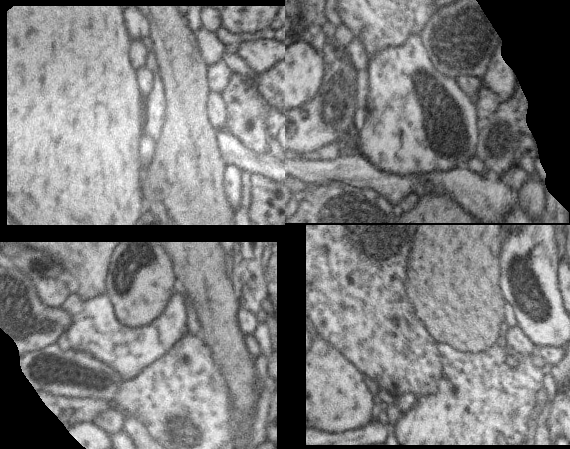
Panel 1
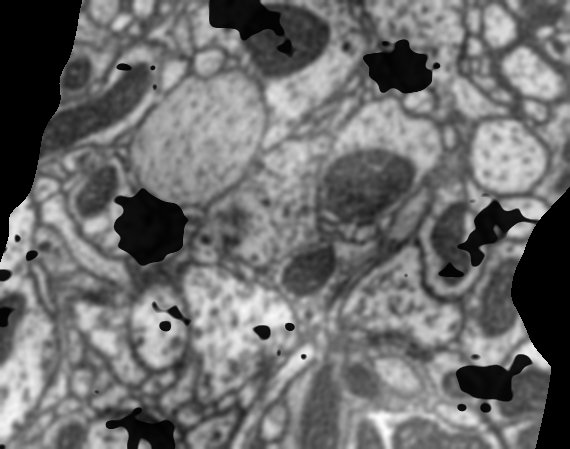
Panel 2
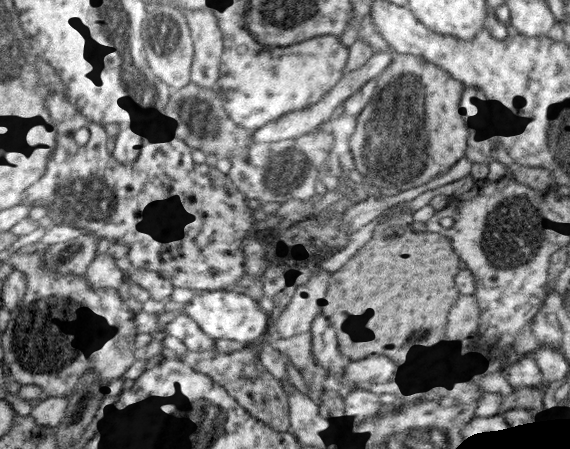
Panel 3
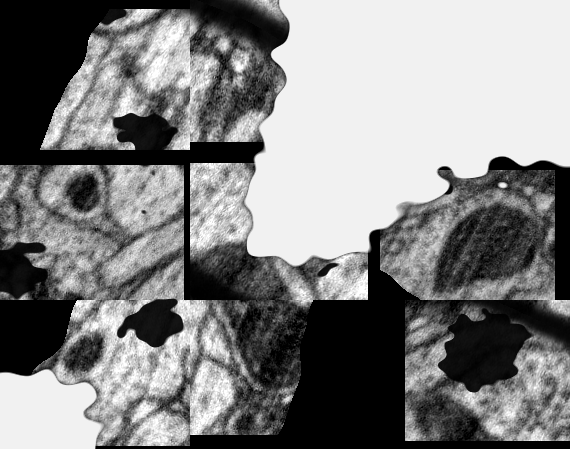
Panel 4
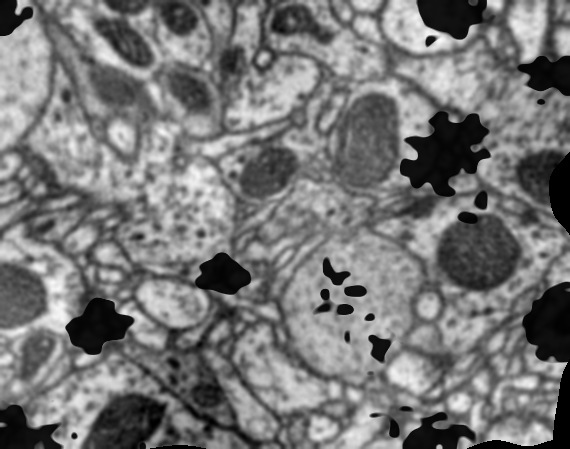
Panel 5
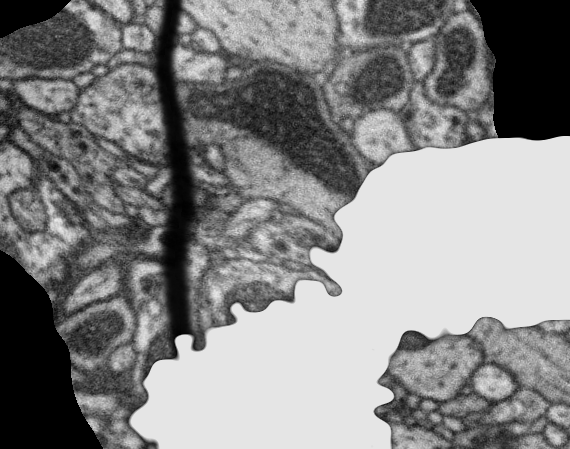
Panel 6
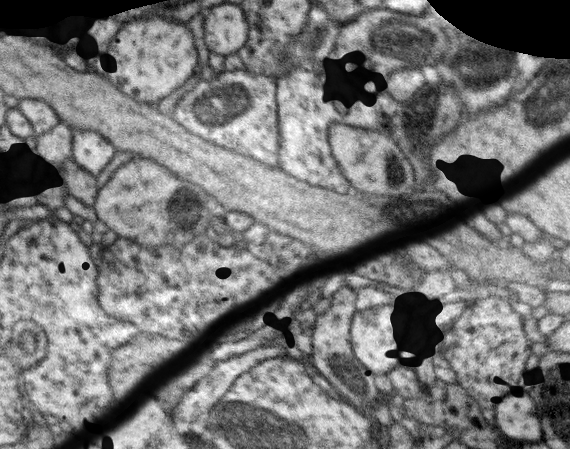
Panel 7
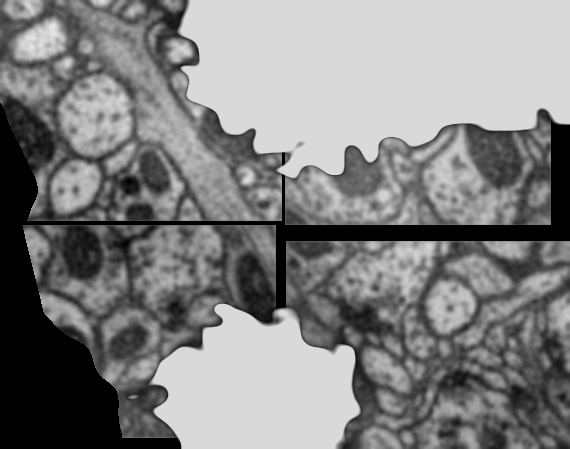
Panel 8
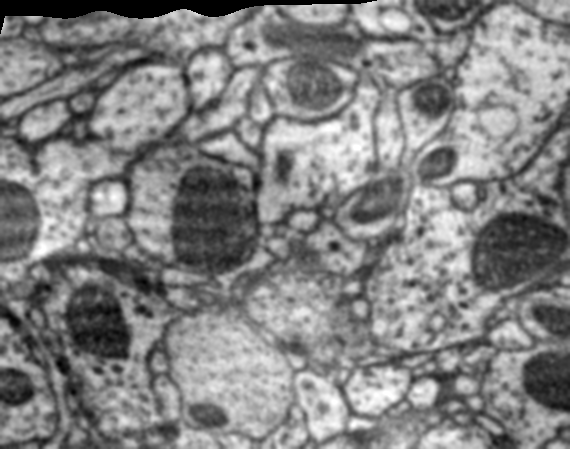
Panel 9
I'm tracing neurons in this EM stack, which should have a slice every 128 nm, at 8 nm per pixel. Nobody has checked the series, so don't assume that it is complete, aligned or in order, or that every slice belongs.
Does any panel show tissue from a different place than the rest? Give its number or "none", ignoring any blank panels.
4

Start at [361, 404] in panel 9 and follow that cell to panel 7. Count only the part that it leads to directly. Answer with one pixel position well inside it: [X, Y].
[375, 337]

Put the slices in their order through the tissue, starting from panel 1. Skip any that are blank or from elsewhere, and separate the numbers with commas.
1, 7, 6, 8, 2, 5, 3, 9

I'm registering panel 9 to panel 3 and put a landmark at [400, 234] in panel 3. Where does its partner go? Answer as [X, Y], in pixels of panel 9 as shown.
[214, 316]

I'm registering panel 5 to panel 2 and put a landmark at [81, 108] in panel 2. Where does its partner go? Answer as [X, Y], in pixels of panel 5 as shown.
[368, 446]

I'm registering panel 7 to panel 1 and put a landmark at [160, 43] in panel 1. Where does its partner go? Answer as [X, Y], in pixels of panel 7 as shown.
[506, 247]

